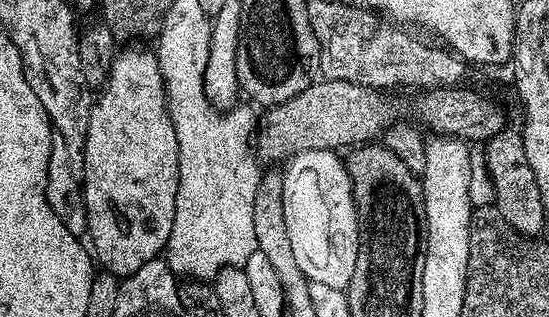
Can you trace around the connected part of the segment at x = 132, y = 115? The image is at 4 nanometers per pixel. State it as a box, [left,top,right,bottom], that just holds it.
[83,46,179,278]

